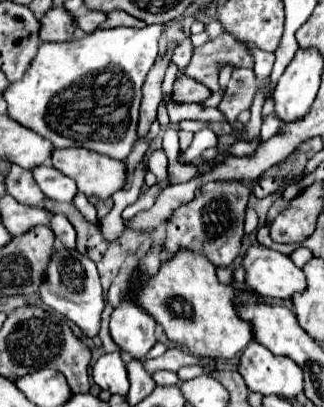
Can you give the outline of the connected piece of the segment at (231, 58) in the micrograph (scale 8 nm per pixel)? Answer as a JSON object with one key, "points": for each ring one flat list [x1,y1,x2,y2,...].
{"points":[[222,34,218,38,207,41,206,44,198,46,192,54,190,64,184,68,184,76,194,78,194,80,202,82,204,86,208,86,212,92,216,92,218,90,218,70,224,64,234,64,234,66,240,66,240,68,252,68,254,66,248,50,242,44,236,44,236,39,230,34]]}

